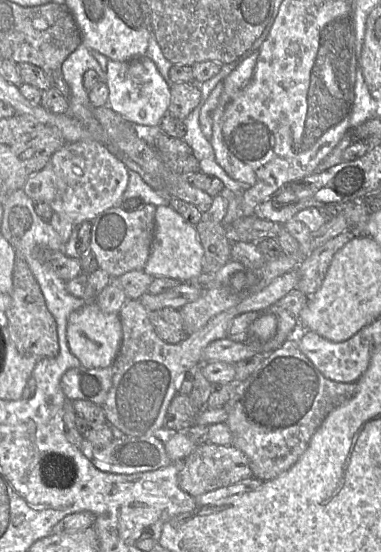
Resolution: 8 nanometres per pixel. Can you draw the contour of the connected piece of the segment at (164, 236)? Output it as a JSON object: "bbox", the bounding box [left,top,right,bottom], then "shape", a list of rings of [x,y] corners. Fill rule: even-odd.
{"bbox":[144,205,204,282],"shape":[[[160,205],[155,213],[155,233],[144,271],[151,277],[167,277],[188,282],[202,270],[204,250],[194,225],[187,222],[170,205]]]}

